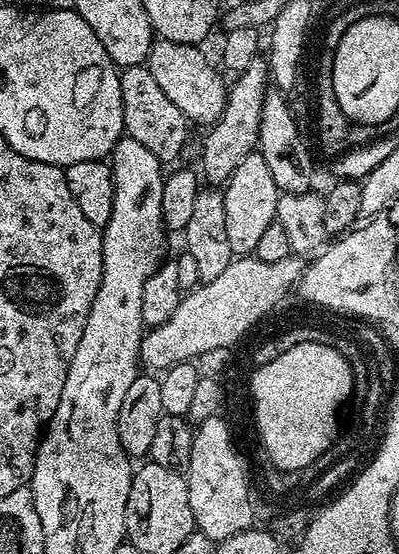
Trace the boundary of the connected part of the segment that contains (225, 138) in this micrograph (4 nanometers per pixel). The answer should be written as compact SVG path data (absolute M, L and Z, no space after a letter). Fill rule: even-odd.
M256 59L230 82L225 107L214 125L206 130L207 138L204 139L203 150L199 153L203 160L202 176L206 180L208 177L212 186L222 186L233 175L237 163L242 163L245 155L256 152L261 127L261 103L269 88L268 81L266 60Z

